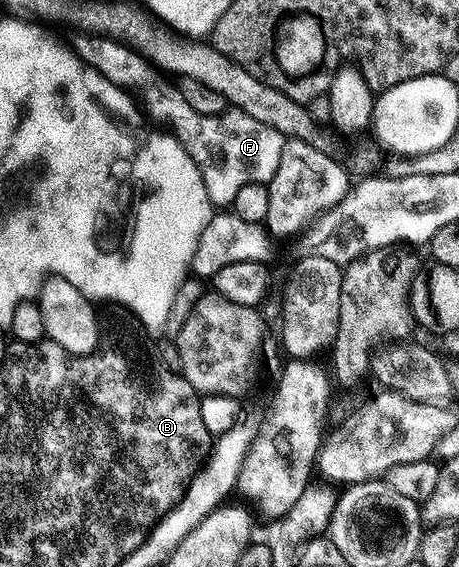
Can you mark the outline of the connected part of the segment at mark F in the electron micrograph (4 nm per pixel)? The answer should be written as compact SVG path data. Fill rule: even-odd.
M79 33L74 36L73 50L79 58L96 67L105 78L113 81L121 89L132 87L139 91L147 111L159 123L168 123L170 134L193 157L197 169L201 169L201 177L205 181L205 193L209 193L212 208L230 208L233 197L244 185L271 182L273 173L277 173L277 165L281 161L285 136L277 133L269 125L261 125L249 113L238 109L224 109L216 115L197 113L181 97L178 86L174 82L166 83L160 72L152 67L142 55L139 55L123 43L115 39L105 39L101 35Z

